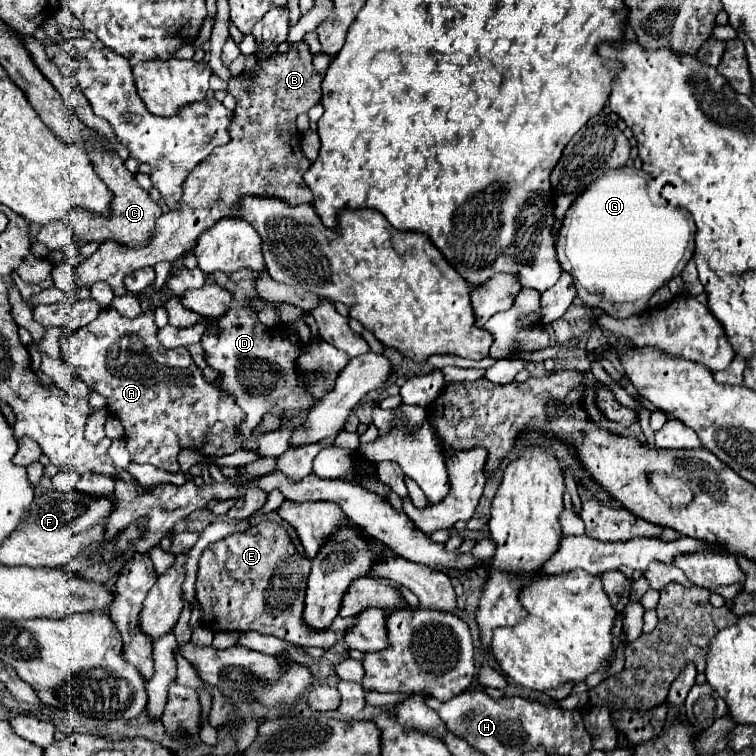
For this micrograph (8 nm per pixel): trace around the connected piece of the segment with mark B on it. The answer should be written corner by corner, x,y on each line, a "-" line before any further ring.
299,41
291,45
289,53
277,53
271,59
257,63
251,73
231,76
227,92
235,97
243,108
235,109
233,121
229,125
231,141
215,149
183,185
183,197
179,211
163,213
155,223
155,235
151,243
139,251
127,251
119,243
103,243
91,257
87,257
73,273
75,285
91,287
97,281
105,281
113,287
115,295
125,295
123,277
127,273
144,267
153,267
159,261
175,261
185,251
191,251
197,237
207,231
217,219
241,217
239,207
243,197
277,197
287,201
287,205
311,203
311,191
305,187
303,173
309,169
311,161
301,153
299,131
295,127
295,117
307,113
313,105
321,101
321,77
313,69
313,55
309,47

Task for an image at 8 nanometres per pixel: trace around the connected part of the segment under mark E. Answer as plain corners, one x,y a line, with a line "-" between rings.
255,525
245,533
229,535
209,545
199,559
197,601
203,617
201,625
213,633
219,631
257,631
273,635
301,647
333,647
343,639
343,631
351,627
351,617
337,617
329,629
313,631
303,623
305,585
311,561
297,551
285,527

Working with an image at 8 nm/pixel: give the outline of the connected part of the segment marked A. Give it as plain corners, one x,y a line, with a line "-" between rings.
107,307
99,313
95,321
75,331
69,339
61,335
61,353
65,365
79,375
79,379
93,387
93,391
101,393
107,399
107,409
123,423
125,427
125,443
131,453
131,461
149,463
159,469
177,473
179,463
177,455
185,447
199,449
205,455
231,455
239,449
237,425
243,419
243,411
237,407
233,397
221,397
221,391
207,383
193,363
189,351
185,347
165,349
157,339
157,325
153,321
153,311
147,309
143,315
129,319
119,315
113,307

